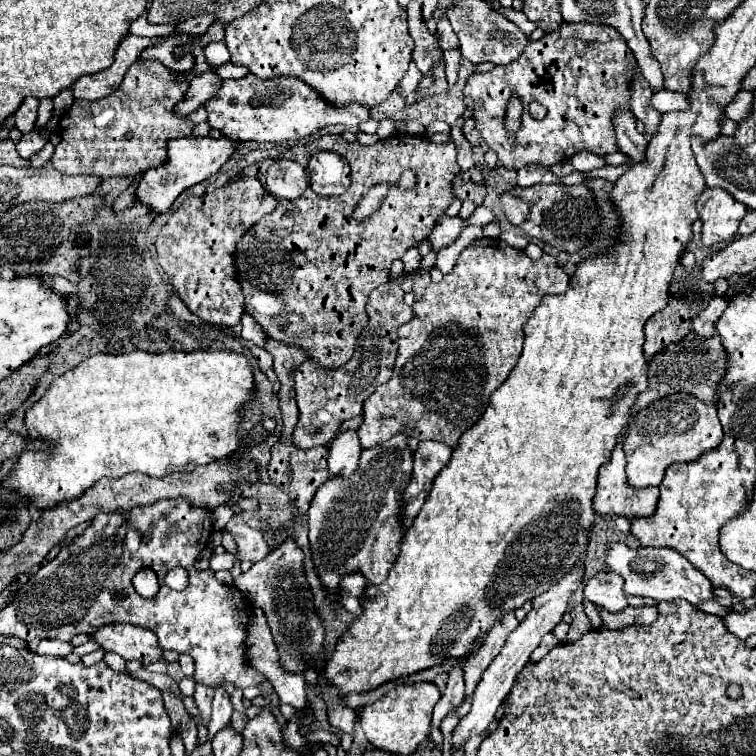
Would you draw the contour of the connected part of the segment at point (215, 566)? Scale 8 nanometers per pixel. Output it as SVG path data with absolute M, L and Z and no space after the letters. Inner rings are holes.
M224 553L224 555L212 555L210 559L210 569L212 571L220 571L220 569L232 569L234 567L234 555Z

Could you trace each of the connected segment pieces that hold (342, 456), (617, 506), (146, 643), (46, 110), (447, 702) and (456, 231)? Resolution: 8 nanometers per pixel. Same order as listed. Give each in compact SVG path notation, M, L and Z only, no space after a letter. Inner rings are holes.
M346 431L338 435L328 449L328 471L330 477L352 477L358 469L362 447L358 443L356 431Z
M624 433L620 435L618 445L612 451L610 463L600 467L600 473L598 473L598 489L596 489L596 497L594 497L594 509L600 515L608 513L608 515L624 515L624 517L648 517L656 509L656 503L658 503L658 487L632 489L632 485L628 485L626 457L624 457L622 445L624 445Z
M110 623L98 629L92 639L96 639L104 651L122 655L126 661L138 659L142 665L152 665L162 659L162 649L156 641L156 635L150 629L140 629L130 623Z
M44 99L40 101L40 107L38 107L38 119L36 119L36 131L42 131L46 127L46 123L50 121L50 115L52 115L52 99Z
M454 665L452 671L448 673L448 685L446 691L442 693L440 701L434 707L434 717L432 717L432 727L440 727L444 717L454 711L460 703L464 701L464 677L462 677L462 665Z
M442 217L438 219L438 225L432 229L428 241L432 245L432 251L440 251L446 245L450 245L466 227L470 225L470 219L462 219L462 217Z

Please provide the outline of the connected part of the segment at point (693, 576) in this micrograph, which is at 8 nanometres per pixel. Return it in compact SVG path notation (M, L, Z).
M614 543L608 549L606 555L608 571L614 571L624 577L624 593L626 595L640 595L640 597L652 597L656 601L674 601L674 599L686 599L692 605L698 605L702 601L714 601L716 593L708 577L700 573L688 559L684 559L676 549L668 547L638 547L630 549L626 543Z

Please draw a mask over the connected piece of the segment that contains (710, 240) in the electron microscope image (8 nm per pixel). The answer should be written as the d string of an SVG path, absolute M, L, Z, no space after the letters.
M704 189L698 199L698 213L702 219L702 245L716 247L732 239L746 213L746 205L738 203L724 189Z

